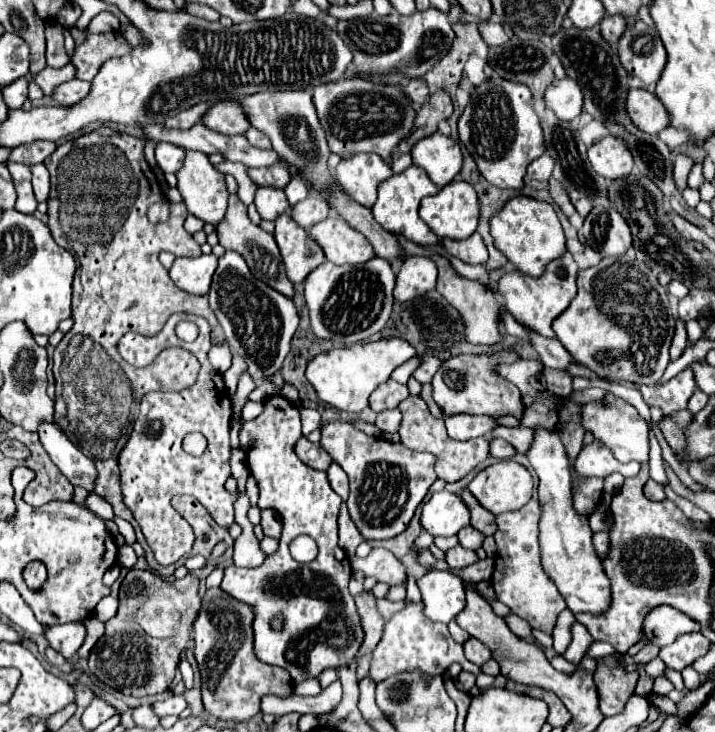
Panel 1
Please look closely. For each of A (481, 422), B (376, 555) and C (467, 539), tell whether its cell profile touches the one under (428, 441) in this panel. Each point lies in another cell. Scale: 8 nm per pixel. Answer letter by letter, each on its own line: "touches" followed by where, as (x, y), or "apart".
A: touches (458, 439)
B: apart
C: apart

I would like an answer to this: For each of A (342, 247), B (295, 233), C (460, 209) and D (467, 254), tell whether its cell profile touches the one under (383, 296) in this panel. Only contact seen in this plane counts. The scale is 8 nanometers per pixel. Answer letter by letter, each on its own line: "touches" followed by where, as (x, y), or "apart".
A: touches (347, 262)
B: touches (312, 269)
C: apart
D: apart

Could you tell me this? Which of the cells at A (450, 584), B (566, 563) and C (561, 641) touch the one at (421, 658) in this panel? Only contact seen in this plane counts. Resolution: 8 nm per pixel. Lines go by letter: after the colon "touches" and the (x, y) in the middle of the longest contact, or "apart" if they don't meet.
A: touches (428, 617)
B: apart
C: apart

